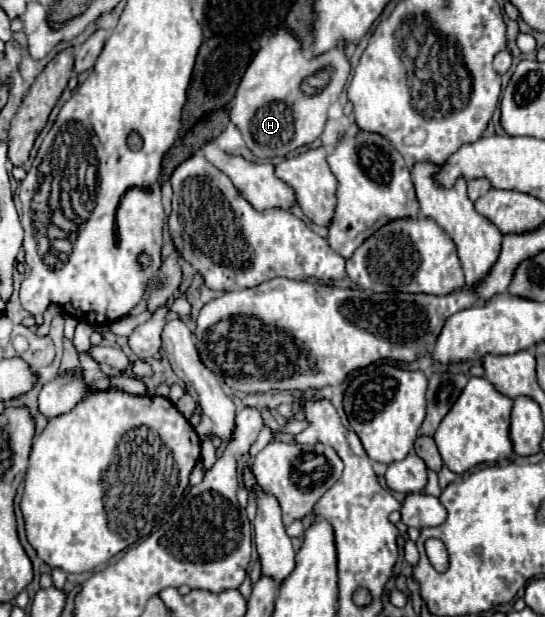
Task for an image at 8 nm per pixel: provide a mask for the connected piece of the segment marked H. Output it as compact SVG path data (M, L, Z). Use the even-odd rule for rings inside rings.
M278 28L271 37L268 38L268 33L265 33L260 38L258 53L254 55L252 63L248 65L248 69L238 85L238 91L234 95L230 119L234 125L238 125L242 137L246 141L246 147L258 159L268 159L274 155L286 157L294 149L312 143L322 133L326 119L328 119L328 107L340 97L348 75L350 75L350 57L346 53L344 43L338 43L334 49L330 49L322 55L306 57L298 37L294 37L294 33L290 33L290 29Z

